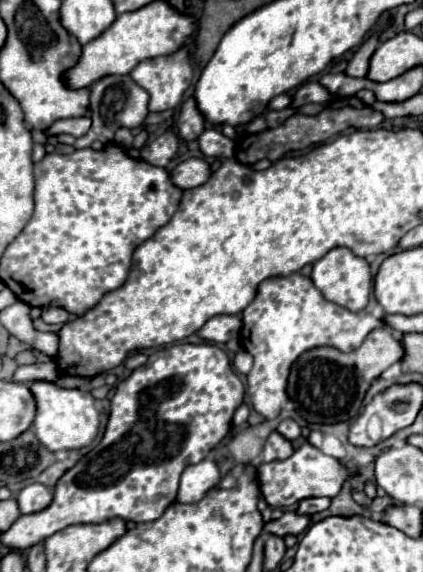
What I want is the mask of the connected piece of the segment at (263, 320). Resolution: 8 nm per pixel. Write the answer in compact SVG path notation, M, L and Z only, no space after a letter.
M295 272L291 276L267 278L259 284L255 300L241 312L243 330L239 342L253 354L255 364L247 374L247 395L251 405L265 420L279 416L287 402L287 376L293 362L307 350L333 346L341 352L351 352L361 346L365 336L383 326L383 320L367 312L349 312L321 296L311 278Z

